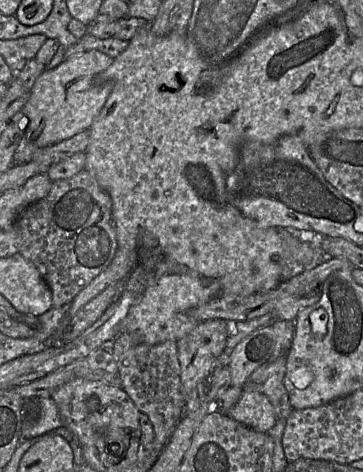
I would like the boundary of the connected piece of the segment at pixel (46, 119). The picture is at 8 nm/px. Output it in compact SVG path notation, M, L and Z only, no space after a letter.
M89 50L64 59L54 69L44 70L22 107L22 112L29 119L25 138L39 148L45 148L88 130L113 89L112 82L101 83L97 75L106 70L113 60L98 50Z

